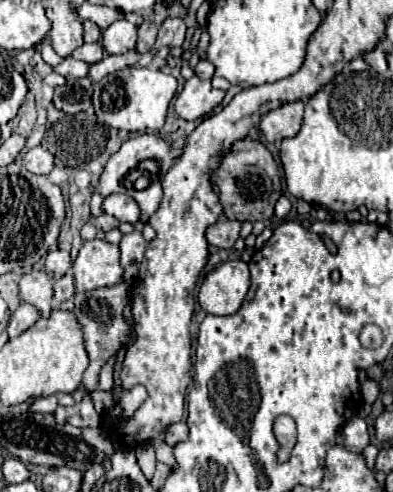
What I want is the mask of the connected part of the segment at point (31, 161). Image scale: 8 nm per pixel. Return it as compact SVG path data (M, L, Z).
M37 146L37 148L27 150L27 154L23 156L23 164L29 172L47 176L53 170L53 154L47 148Z

